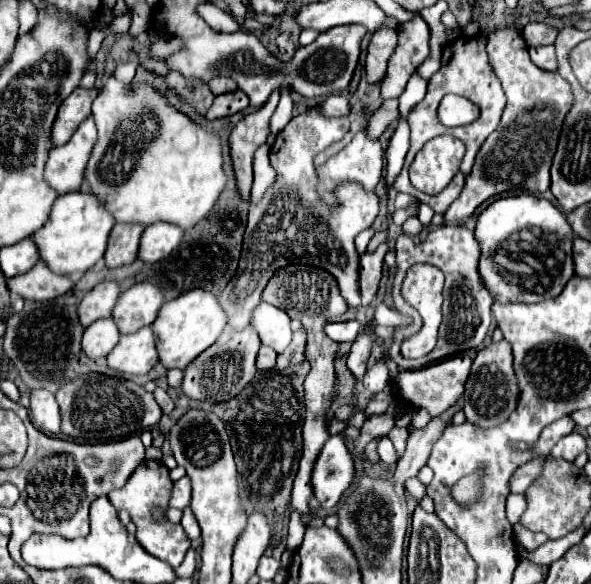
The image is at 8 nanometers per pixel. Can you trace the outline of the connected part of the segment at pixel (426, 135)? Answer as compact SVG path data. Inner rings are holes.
M474 35L474 37L462 37L456 41L457 47L451 47L454 45L446 45L443 48L441 67L437 73L432 76L430 83L427 86L426 97L422 103L418 103L418 107L414 109L412 117L408 119L408 125L412 129L412 135L410 135L410 151L406 155L406 161L404 161L404 167L402 167L402 173L396 177L396 181L392 183L394 191L398 193L408 193L412 197L416 197L420 203L428 203L434 213L444 213L450 203L460 195L462 191L462 185L464 185L464 177L470 173L472 169L472 163L474 163L474 157L476 157L476 151L480 149L480 145L484 143L484 139L488 137L488 133L492 133L496 129L496 123L500 121L500 115L502 115L502 109L504 109L504 91L500 87L500 81L494 77L494 71L488 63L488 55L486 55L486 39L482 35ZM448 93L454 93L454 95L462 95L466 99L470 99L474 105L480 107L480 117L470 123L470 125L462 125L462 127L456 127L456 129L434 129L436 127L436 119L434 119L434 109L438 107L440 99ZM436 135L452 135L456 139L460 139L464 145L466 145L466 155L462 159L462 165L460 165L460 171L454 175L452 183L438 195L424 195L420 191L416 191L410 181L408 181L408 165L412 163L414 155L424 147L424 143L428 143L430 139L434 139Z

